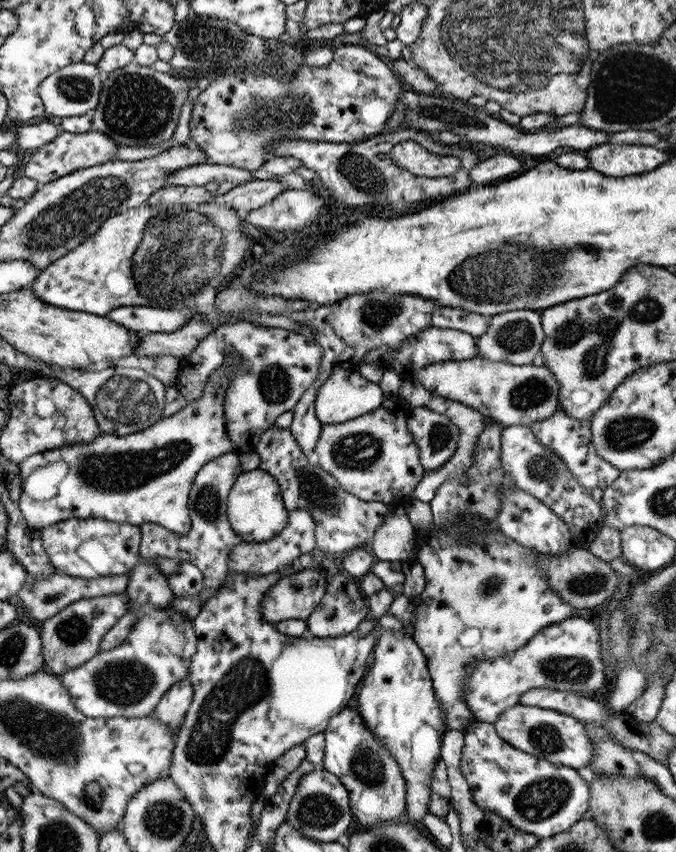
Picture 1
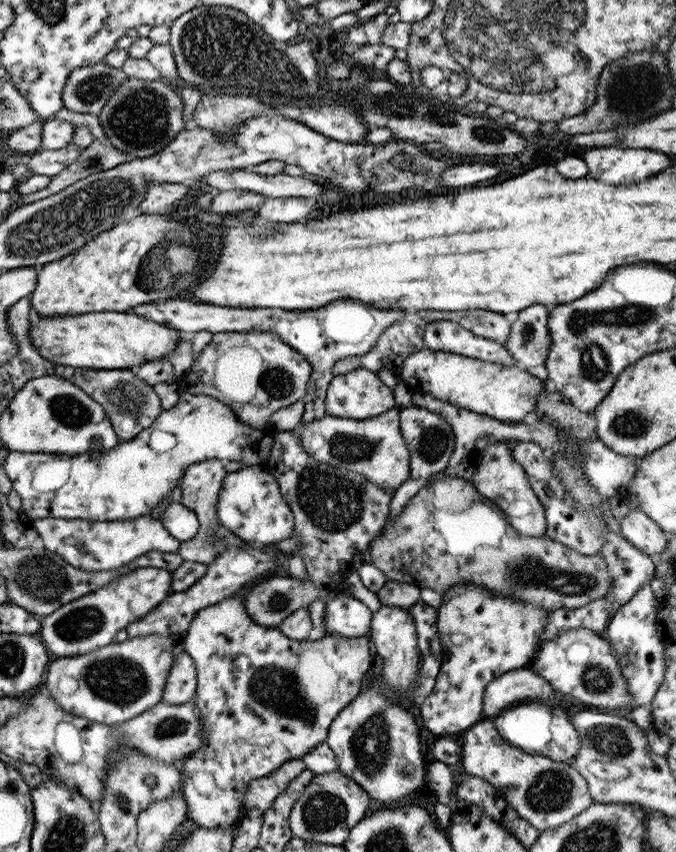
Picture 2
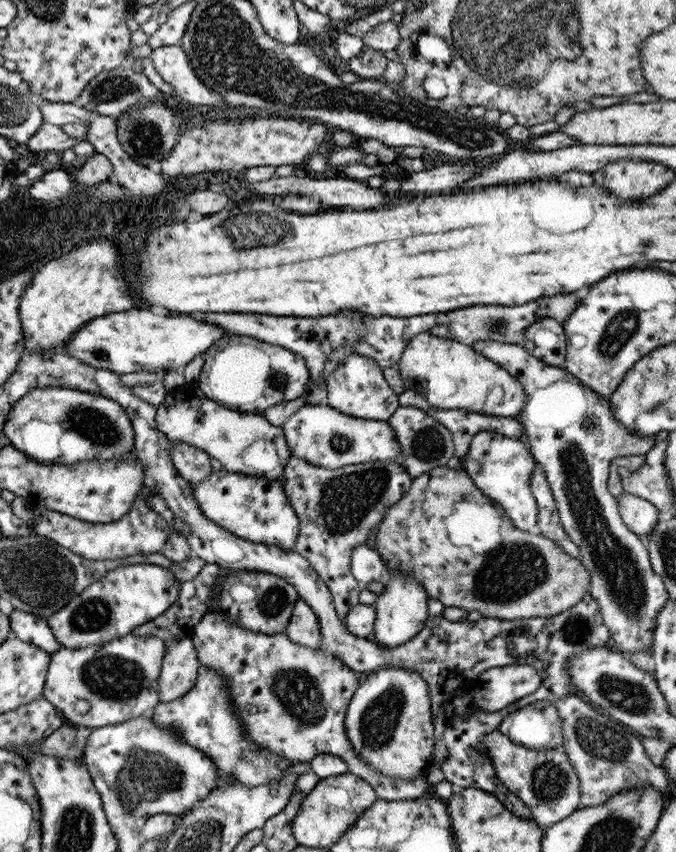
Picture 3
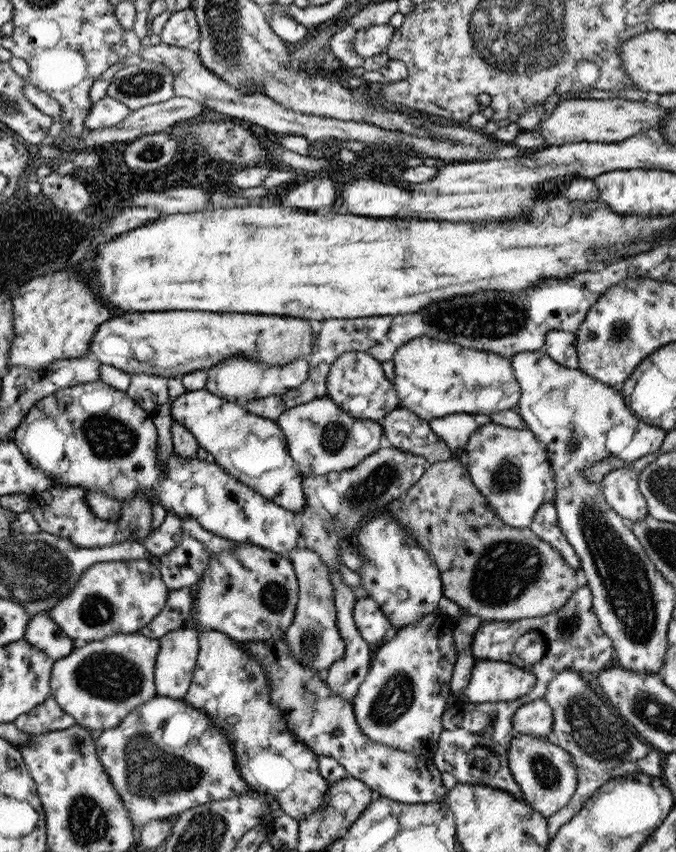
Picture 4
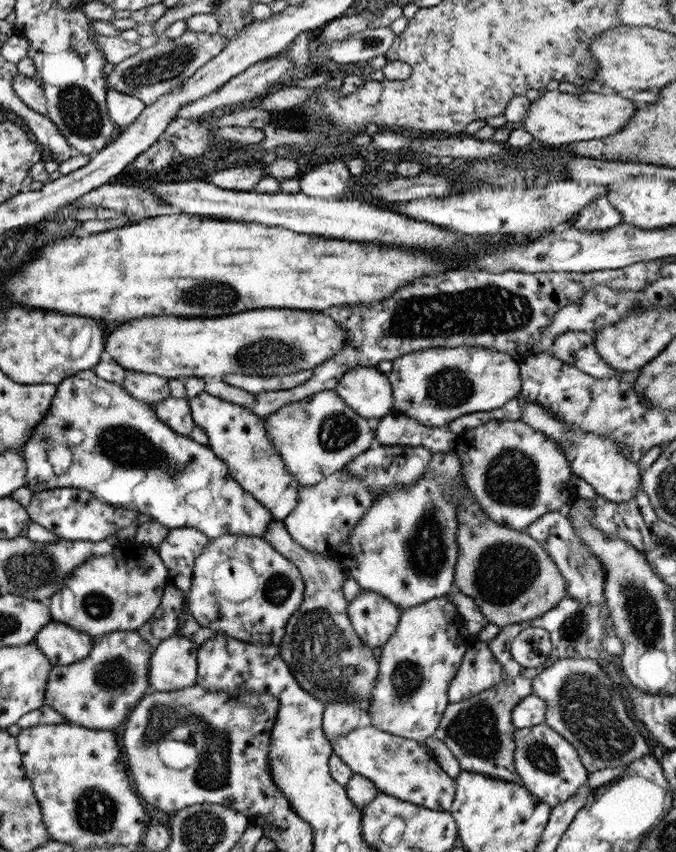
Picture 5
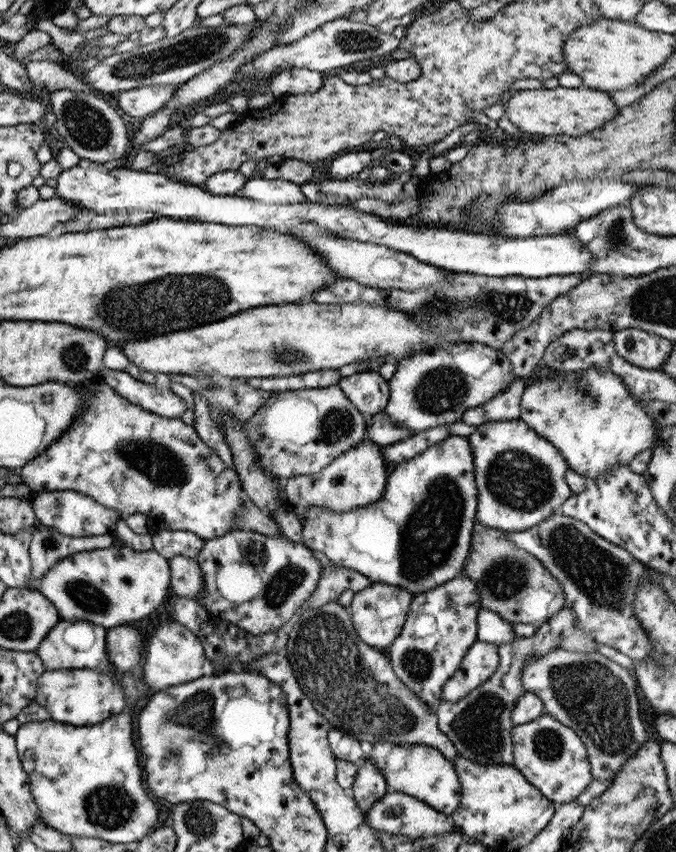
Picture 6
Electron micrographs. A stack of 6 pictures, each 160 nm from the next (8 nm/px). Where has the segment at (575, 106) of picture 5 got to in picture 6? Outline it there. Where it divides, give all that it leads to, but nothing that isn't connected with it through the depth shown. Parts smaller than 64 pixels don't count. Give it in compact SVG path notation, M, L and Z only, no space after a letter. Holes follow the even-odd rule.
M558 85L553 90L542 87L539 90L510 90L510 93L510 98L504 106L505 116L513 126L529 135L583 136L586 132L603 126L618 113L610 94L585 86L563 88Z

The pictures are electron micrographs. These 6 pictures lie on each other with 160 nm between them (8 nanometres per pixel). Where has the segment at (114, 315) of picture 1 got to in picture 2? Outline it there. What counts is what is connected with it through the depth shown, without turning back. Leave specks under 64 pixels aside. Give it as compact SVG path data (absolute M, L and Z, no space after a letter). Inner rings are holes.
M167 300L161 304L145 303L133 308L132 312L167 328L174 328L184 335L192 335L199 330L206 330L215 334L223 331L256 330L274 332L293 350L302 354L311 365L311 374L302 396L304 411L301 422L311 422L325 415L323 399L326 388L332 379L332 364L346 356L361 356L377 342L379 335L390 324L401 320L404 311L399 309L378 309L367 306L355 300L335 300L319 310L303 310L303 312L289 312L288 310L271 310L271 308L231 308L211 306L203 302L189 302L189 300Z

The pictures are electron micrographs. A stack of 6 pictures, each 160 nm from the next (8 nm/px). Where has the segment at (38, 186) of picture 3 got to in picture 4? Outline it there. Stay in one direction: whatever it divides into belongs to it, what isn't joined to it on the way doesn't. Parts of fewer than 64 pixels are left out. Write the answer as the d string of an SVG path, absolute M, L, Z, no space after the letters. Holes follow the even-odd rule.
M52 172L39 183L40 192L61 210L78 213L89 204L89 193L73 174L59 175Z

